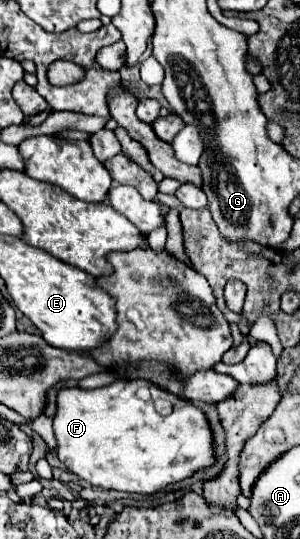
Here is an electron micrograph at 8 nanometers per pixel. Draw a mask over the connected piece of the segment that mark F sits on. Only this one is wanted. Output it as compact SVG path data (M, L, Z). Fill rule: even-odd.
M116 379L114 383L98 389L62 389L58 393L58 407L54 417L54 433L56 433L56 453L58 459L80 479L88 481L94 487L100 489L116 489L126 493L140 493L140 495L152 495L158 491L164 491L172 483L180 483L188 477L192 477L196 471L210 469L216 463L214 453L214 435L210 429L210 423L206 415L196 407L192 401L180 399L178 395L172 395L164 389L158 389L154 383L136 379L136 381L124 381ZM140 389L148 389L148 397L144 399ZM166 397L174 405L174 411L170 415L160 415L154 409L154 399Z

